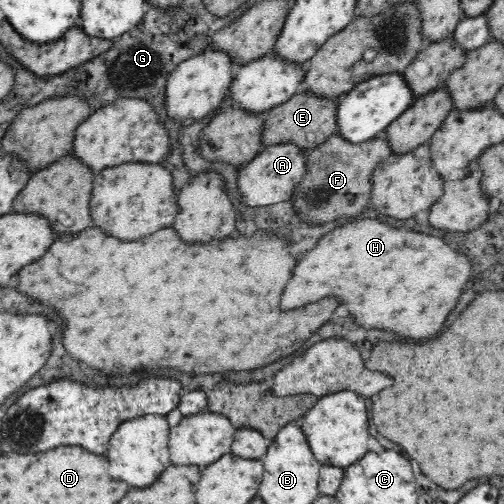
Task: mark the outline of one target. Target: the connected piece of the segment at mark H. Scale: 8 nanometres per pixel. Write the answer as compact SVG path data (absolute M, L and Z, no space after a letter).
M364 218L340 226L330 234L326 234L320 240L320 244L298 262L292 280L284 290L282 310L298 308L308 302L316 302L324 296L338 296L348 306L356 322L366 330L382 328L382 330L392 330L404 338L424 338L440 332L440 326L448 318L450 310L458 304L458 298L470 274L472 274L470 262L462 256L462 252L452 250L442 238L404 230L404 228L394 228L380 220Z

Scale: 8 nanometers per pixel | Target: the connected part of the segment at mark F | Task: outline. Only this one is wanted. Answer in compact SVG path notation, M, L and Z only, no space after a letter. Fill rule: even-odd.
M337 133L327 138L322 144L307 152L307 171L299 186L293 190L291 200L299 215L306 222L332 222L336 218L358 216L365 207L370 206L372 196L371 176L376 166L393 153L385 135L376 136L364 142L354 144Z

